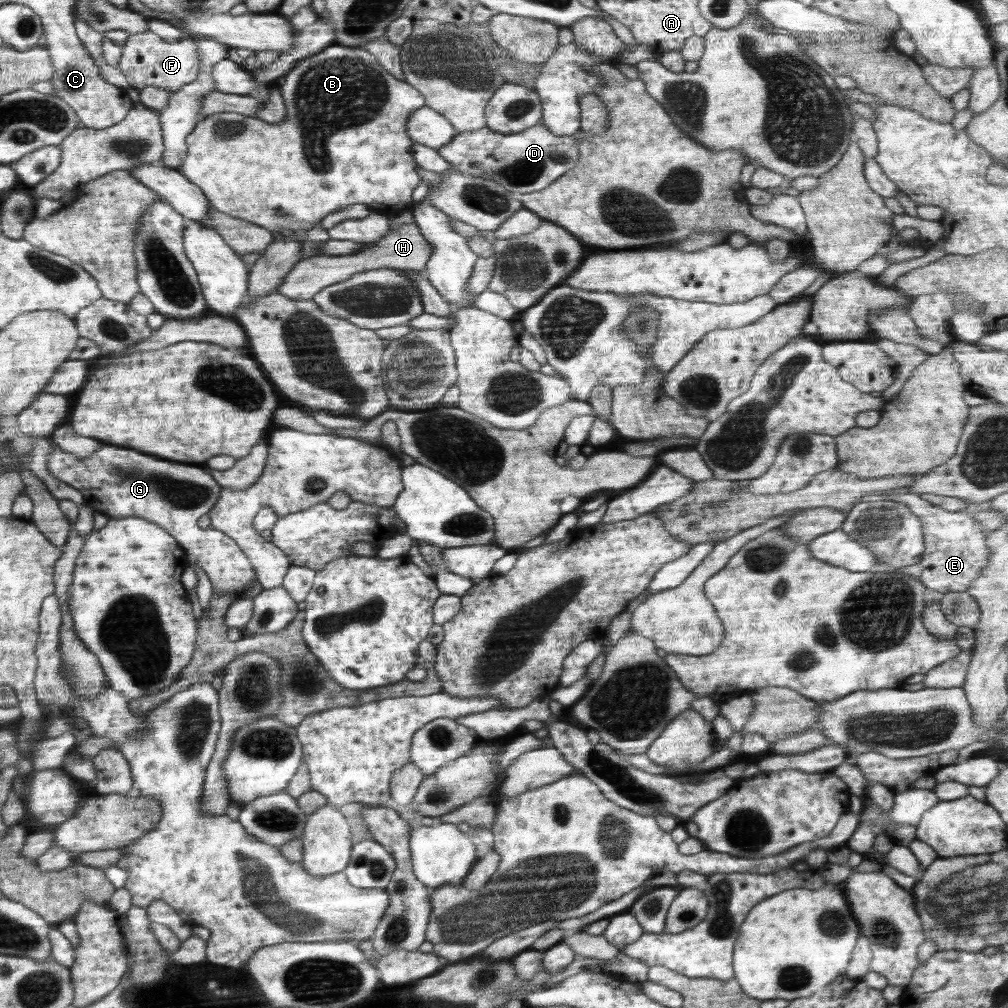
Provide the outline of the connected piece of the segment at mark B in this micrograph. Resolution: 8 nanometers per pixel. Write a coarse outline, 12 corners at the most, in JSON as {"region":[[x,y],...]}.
{"region":[[333,42],[286,119],[216,112],[178,170],[270,232],[411,207],[424,97]]}

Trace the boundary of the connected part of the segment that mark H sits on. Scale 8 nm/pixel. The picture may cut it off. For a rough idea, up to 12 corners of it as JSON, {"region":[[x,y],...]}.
{"region":[[411,224],[355,254],[310,255],[278,294],[310,300],[322,288],[378,268],[424,272],[432,244]]}

